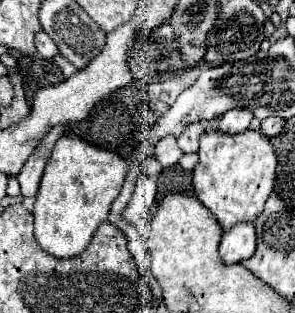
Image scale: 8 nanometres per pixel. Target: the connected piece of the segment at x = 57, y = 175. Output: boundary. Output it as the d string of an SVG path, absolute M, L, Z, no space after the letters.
M79 136L59 138L45 166L35 198L33 216L39 246L55 258L71 258L81 254L89 246L99 224L107 220L111 202L119 196L125 176L127 164L119 154L97 148Z

